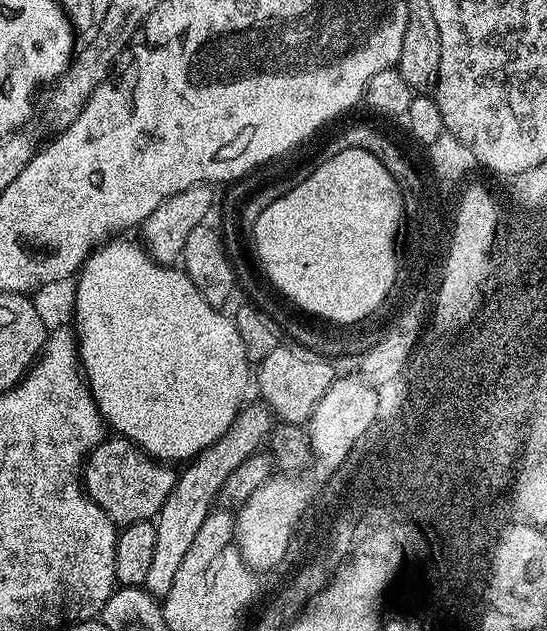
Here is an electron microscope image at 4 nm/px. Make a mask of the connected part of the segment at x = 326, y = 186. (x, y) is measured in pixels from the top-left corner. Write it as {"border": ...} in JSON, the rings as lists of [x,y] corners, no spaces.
{"border":[[[340,147],[340,152],[332,154],[328,160],[323,160],[303,181],[292,183],[291,188],[277,202],[265,206],[265,211],[261,213],[261,218],[257,218],[253,235],[255,235],[255,252],[259,255],[259,260],[263,263],[263,268],[267,271],[269,279],[275,283],[274,291],[281,294],[285,290],[290,290],[291,296],[298,298],[299,303],[308,304],[315,307],[315,312],[325,312],[333,316],[334,320],[353,320],[358,323],[355,315],[367,312],[372,306],[384,307],[379,302],[381,290],[387,289],[387,272],[395,270],[395,260],[393,258],[393,238],[395,237],[395,196],[399,191],[399,183],[385,170],[385,166],[371,152],[366,152],[363,148]]]}

